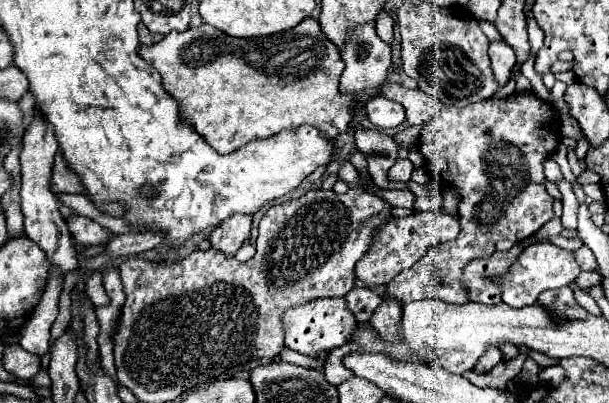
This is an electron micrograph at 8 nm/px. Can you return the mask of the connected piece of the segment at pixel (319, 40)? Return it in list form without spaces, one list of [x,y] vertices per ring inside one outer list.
[[[305,18],[301,20],[295,28],[287,30],[287,32],[281,32],[281,34],[271,34],[271,36],[265,36],[265,38],[231,38],[227,34],[223,34],[221,30],[215,30],[213,26],[209,24],[201,24],[199,28],[189,28],[187,32],[171,32],[167,34],[161,42],[157,44],[149,44],[149,46],[141,46],[139,48],[139,56],[143,60],[147,60],[159,74],[161,74],[161,84],[165,88],[165,92],[169,96],[175,96],[177,102],[179,102],[179,110],[181,110],[181,118],[193,126],[193,130],[209,144],[213,146],[219,154],[227,154],[227,152],[233,152],[245,144],[249,144],[251,140],[263,140],[263,138],[269,138],[273,134],[279,134],[281,130],[285,128],[293,128],[293,126],[301,126],[301,124],[311,124],[315,128],[319,128],[327,138],[335,138],[339,134],[343,134],[353,118],[353,106],[351,106],[351,94],[339,94],[339,76],[343,72],[343,60],[341,60],[341,54],[337,50],[335,44],[331,44],[327,40],[327,36],[323,34],[321,26],[317,20],[313,18]]]

